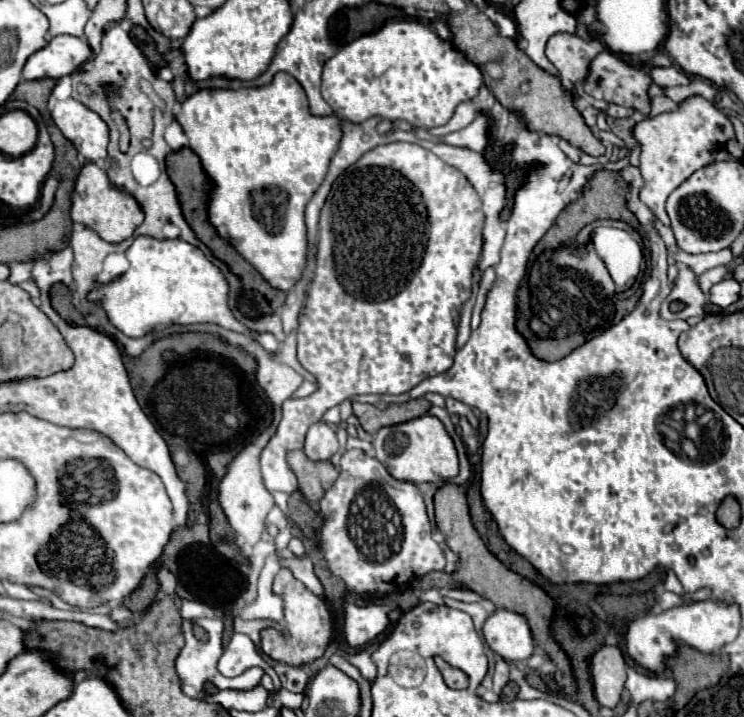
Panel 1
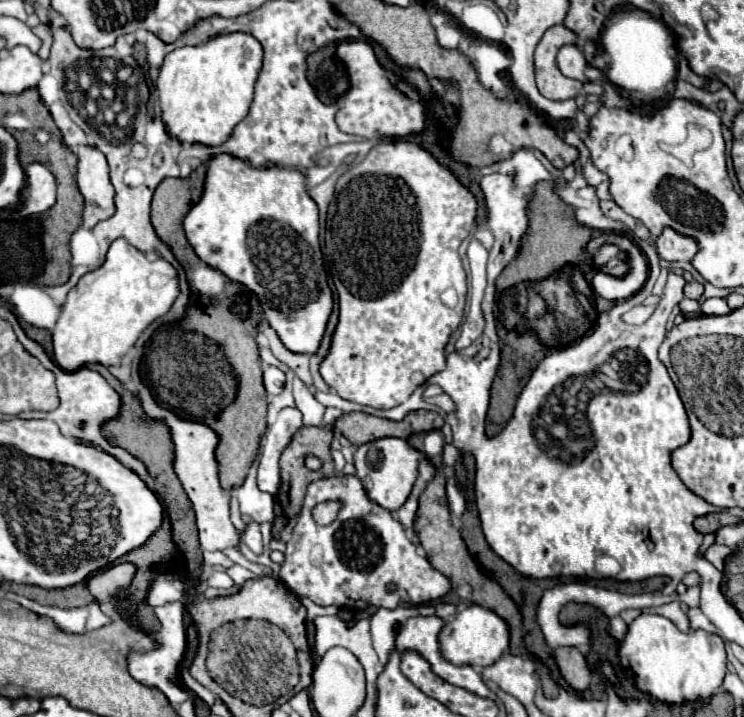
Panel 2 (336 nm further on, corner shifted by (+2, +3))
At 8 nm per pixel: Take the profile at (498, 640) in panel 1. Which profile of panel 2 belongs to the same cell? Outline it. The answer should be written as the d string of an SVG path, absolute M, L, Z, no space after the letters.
M469 604L455 614L451 622L447 622L439 634L441 654L455 666L491 666L503 650L509 648L509 628L503 618L499 618L493 610L487 610L477 604Z

